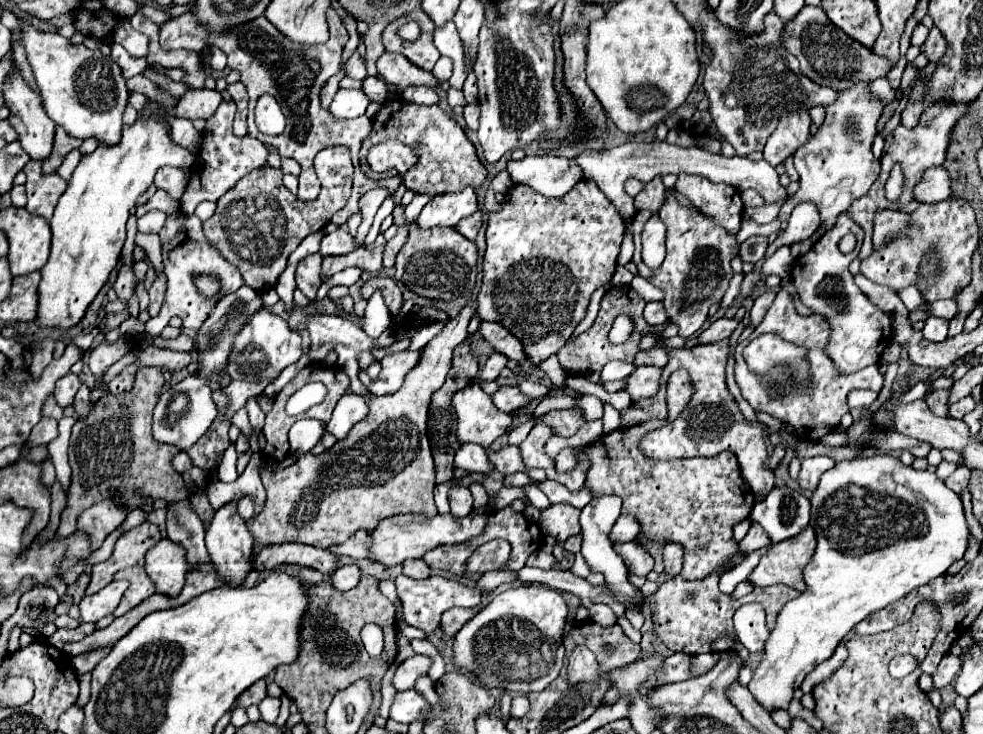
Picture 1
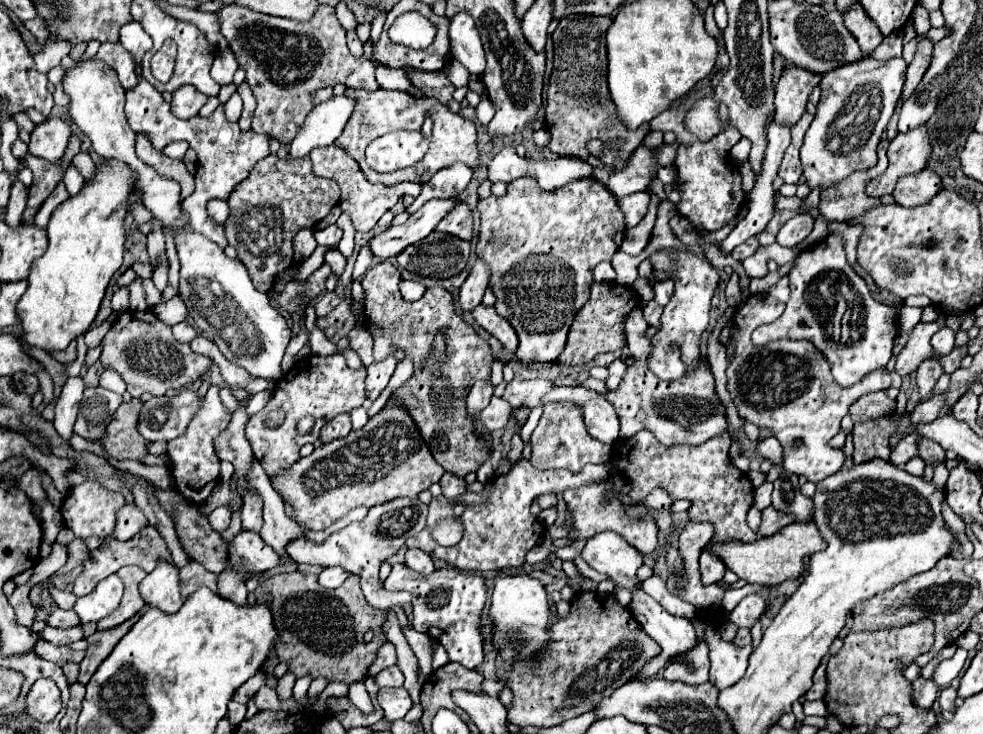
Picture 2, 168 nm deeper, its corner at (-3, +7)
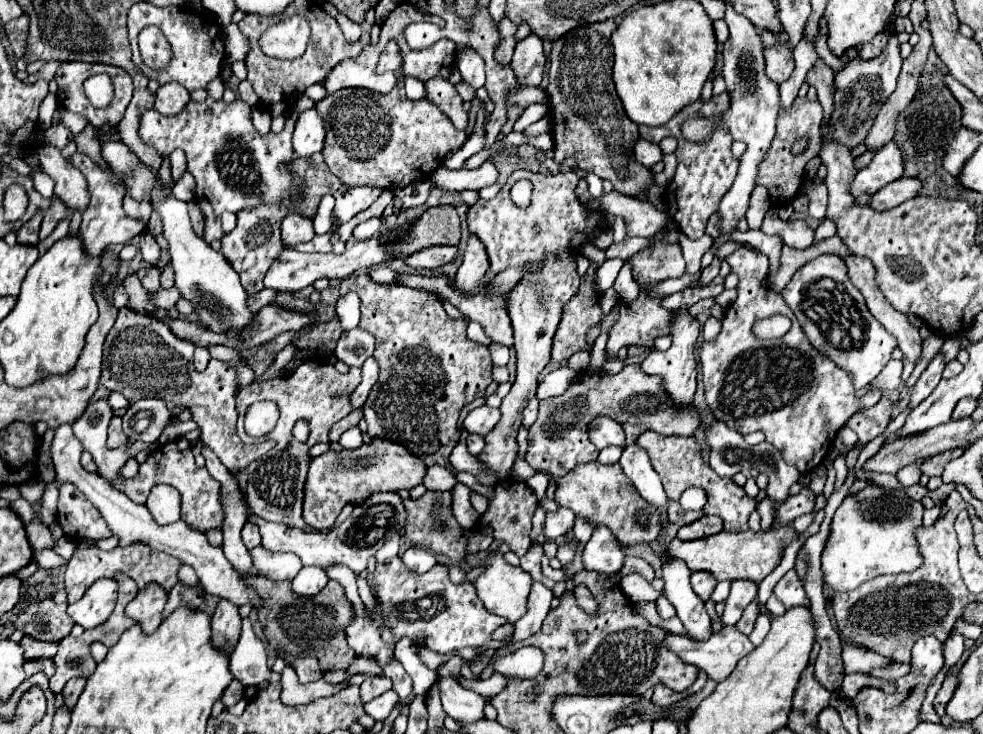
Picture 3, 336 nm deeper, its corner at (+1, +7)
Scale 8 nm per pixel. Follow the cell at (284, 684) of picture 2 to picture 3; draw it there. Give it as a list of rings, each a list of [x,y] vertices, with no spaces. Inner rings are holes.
[[[285,668],[281,672],[281,702],[291,706],[291,704],[307,704],[317,698],[331,696],[339,691],[339,687],[349,686],[349,682],[341,682],[331,685],[320,679],[316,682],[301,684],[297,680],[297,674],[293,668]]]

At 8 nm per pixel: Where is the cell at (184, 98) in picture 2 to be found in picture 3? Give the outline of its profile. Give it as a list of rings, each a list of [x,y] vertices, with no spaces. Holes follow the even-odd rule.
[[[169,82],[159,86],[155,110],[161,112],[163,116],[173,116],[183,110],[183,104],[187,104],[187,100],[191,100],[189,92],[179,82]]]

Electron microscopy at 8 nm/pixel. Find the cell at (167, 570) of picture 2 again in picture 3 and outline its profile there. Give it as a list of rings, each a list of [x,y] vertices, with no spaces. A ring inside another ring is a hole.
[[[151,584],[151,588],[143,588],[143,592],[137,594],[131,604],[127,604],[125,614],[141,626],[143,634],[153,634],[161,624],[165,602],[167,594],[163,592],[163,588]]]

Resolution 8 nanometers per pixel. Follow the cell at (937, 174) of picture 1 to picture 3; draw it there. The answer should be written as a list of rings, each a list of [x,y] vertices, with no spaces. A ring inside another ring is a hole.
[[[903,176],[903,178],[895,180],[895,182],[883,186],[877,194],[873,194],[871,200],[869,200],[869,206],[871,206],[875,212],[891,210],[891,208],[903,204],[905,200],[915,198],[917,192],[919,192],[919,188],[921,188],[919,180]]]

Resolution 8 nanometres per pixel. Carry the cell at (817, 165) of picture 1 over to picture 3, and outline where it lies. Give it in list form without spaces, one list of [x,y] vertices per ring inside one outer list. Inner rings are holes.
[[[893,34],[877,60],[851,60],[839,74],[835,74],[835,112],[831,116],[831,136],[835,136],[835,140],[847,148],[853,148],[865,140],[871,120],[875,120],[875,112],[879,112],[889,94],[895,90],[901,62],[899,40]]]

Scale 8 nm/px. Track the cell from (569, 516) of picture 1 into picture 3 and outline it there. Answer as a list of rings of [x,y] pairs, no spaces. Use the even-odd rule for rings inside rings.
[[[599,462],[579,464],[567,476],[557,480],[555,502],[559,506],[571,508],[577,516],[591,520],[595,526],[605,524],[615,534],[615,538],[625,546],[651,544],[661,534],[661,512],[639,496],[639,492],[633,488],[627,476],[623,476],[619,464],[611,466],[603,466]]]

